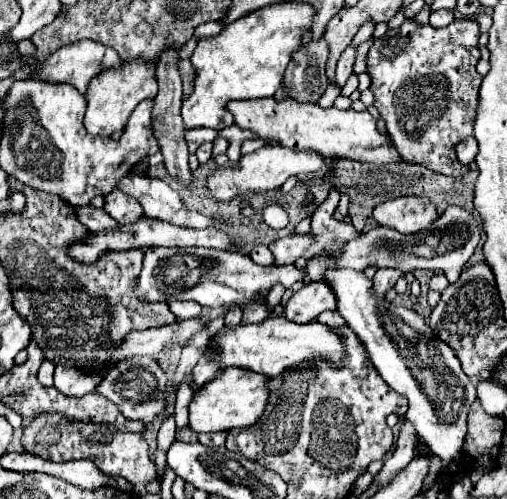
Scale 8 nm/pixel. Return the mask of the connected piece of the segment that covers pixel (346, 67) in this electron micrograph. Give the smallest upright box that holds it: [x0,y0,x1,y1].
[335,46,357,86]

